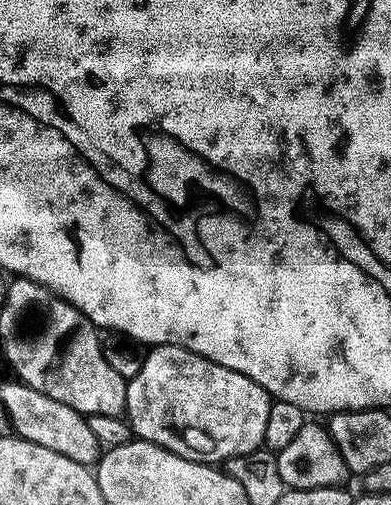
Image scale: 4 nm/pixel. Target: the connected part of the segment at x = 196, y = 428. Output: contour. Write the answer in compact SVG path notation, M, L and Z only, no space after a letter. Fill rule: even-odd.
M165 343L152 346L145 357L145 365L141 365L141 373L127 380L125 418L142 442L164 447L194 463L219 465L233 455L244 455L264 446L265 424L271 404L267 391L261 389L257 381L233 369L225 369L189 349Z

